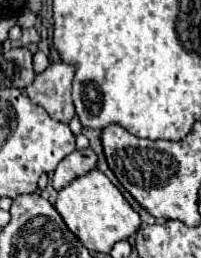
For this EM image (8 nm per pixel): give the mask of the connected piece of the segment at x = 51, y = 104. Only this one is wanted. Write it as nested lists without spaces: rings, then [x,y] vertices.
[[[56,59],[48,65],[48,69],[34,77],[32,85],[26,87],[28,97],[34,103],[42,105],[52,119],[70,123],[70,119],[74,117],[74,105],[70,97],[72,77],[74,77],[72,65]]]

